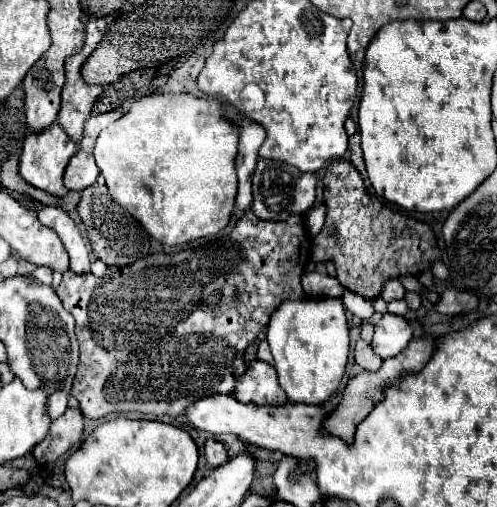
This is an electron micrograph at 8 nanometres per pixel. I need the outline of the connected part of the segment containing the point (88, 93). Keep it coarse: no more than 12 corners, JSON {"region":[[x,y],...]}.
{"region":[[95,21],[85,45],[65,61],[65,87],[57,123],[79,143],[83,123],[103,93],[87,85],[81,65],[101,41]]}

